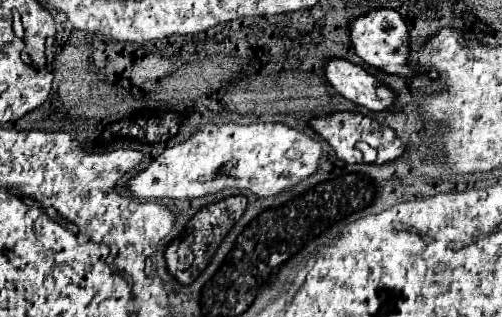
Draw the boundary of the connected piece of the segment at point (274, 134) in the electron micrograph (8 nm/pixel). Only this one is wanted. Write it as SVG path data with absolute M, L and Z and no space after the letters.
M201 124L199 132L195 132L189 140L167 148L159 158L151 162L151 166L139 172L129 182L129 190L137 198L201 198L207 194L217 194L225 188L245 188L259 198L269 198L273 194L281 194L281 190L289 190L289 186L299 180L309 178L319 170L319 160L323 150L317 140L309 138L303 132L297 132L285 124Z

